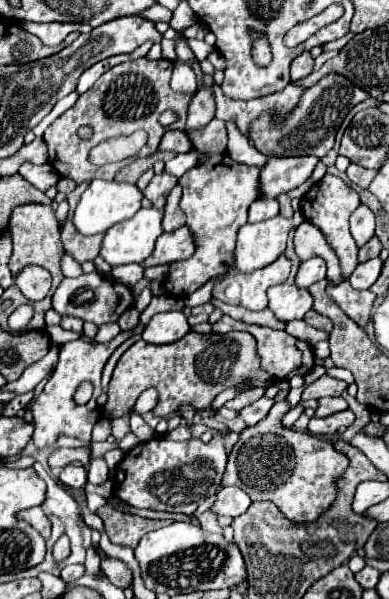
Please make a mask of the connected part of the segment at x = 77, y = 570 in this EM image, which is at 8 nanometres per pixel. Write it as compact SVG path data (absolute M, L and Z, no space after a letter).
M67 565L61 571L61 579L65 583L75 583L79 577L83 577L83 573L85 573L85 565Z

